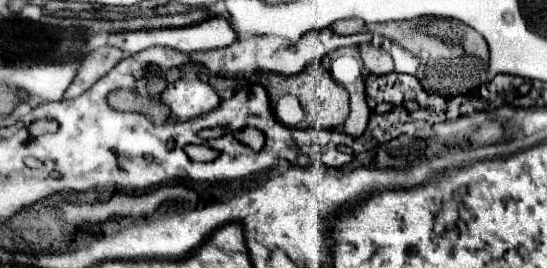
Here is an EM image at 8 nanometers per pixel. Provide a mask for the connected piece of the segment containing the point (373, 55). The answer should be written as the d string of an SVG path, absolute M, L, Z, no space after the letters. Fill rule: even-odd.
M362 43L362 45L358 45L358 49L360 49L360 57L362 57L362 63L364 63L364 69L368 73L386 75L386 73L394 71L394 61L392 61L390 53L384 51L382 47L374 47L370 43Z

